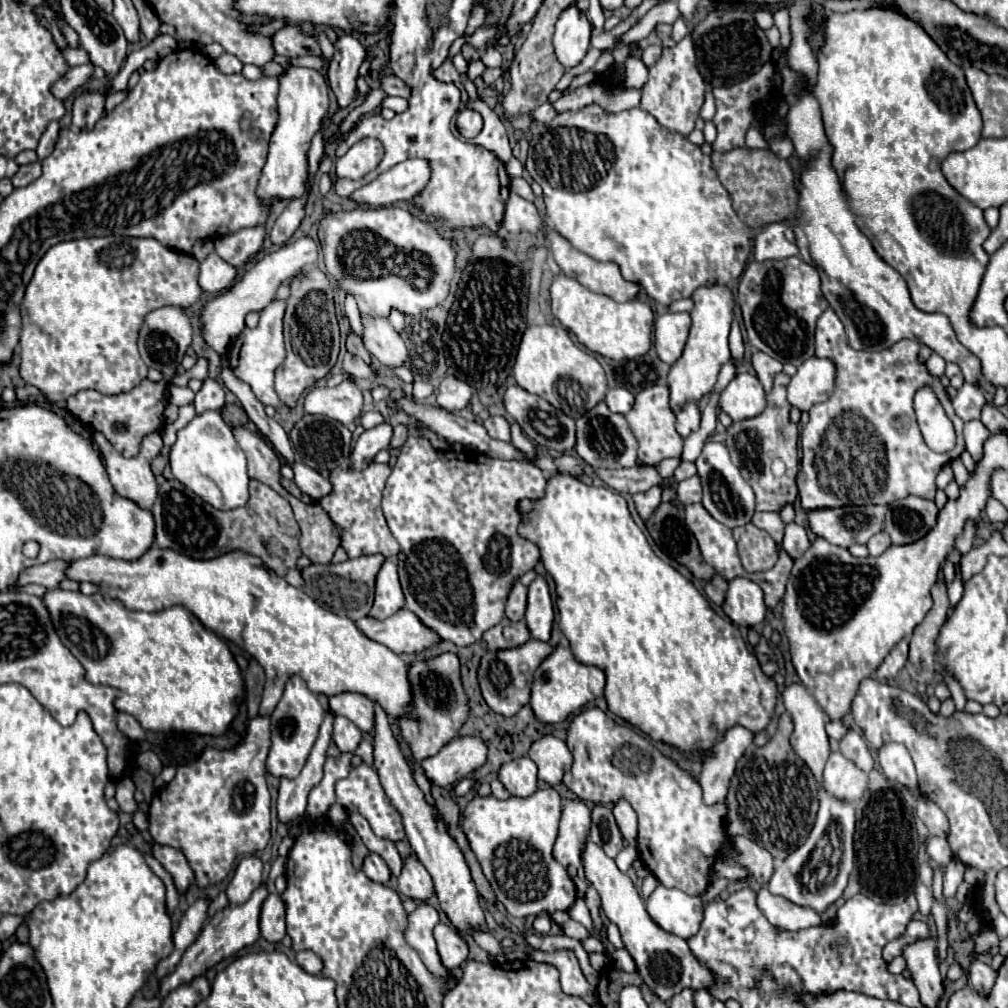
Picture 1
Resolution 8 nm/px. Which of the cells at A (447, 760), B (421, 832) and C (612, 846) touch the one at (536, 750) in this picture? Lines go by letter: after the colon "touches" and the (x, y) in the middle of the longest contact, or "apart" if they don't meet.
A: apart
B: apart
C: apart

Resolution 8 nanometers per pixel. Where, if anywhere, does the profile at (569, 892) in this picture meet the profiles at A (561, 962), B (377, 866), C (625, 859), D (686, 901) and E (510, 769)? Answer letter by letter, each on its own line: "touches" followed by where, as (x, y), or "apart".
A: apart
B: apart
C: apart
D: apart
E: touches (526, 796)

